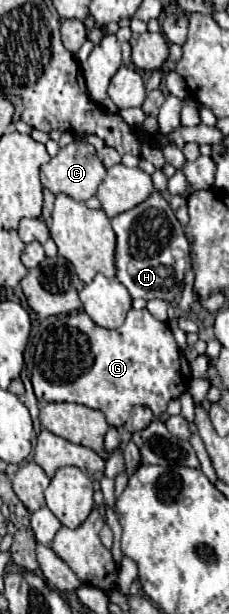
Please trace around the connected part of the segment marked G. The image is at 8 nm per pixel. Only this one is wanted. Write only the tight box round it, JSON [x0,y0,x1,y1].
[31,310,191,426]

